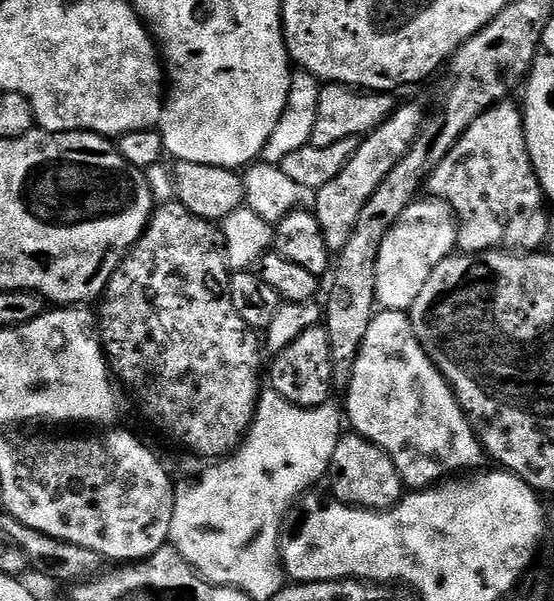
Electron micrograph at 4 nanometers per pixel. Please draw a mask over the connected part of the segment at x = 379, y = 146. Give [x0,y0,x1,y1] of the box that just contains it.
[313,102,425,252]

